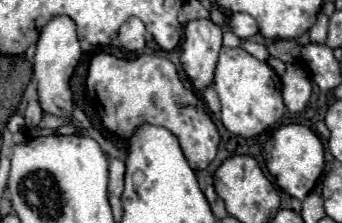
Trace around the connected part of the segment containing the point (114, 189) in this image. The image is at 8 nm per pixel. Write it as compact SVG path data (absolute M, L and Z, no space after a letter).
M110 159L110 183L108 193L114 197L120 197L124 191L124 161Z

